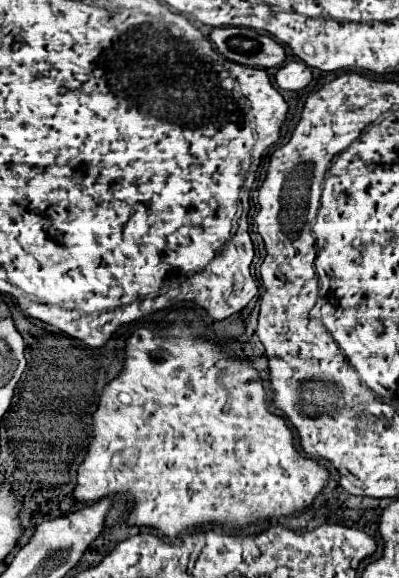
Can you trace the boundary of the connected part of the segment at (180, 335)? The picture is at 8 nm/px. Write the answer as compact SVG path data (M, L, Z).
M184 309L176 312L173 324L165 328L137 328L127 340L125 368L113 382L105 386L101 394L101 406L93 414L93 440L89 444L85 462L79 466L77 472L79 472L77 488L75 488L77 500L91 502L91 500L99 500L111 494L133 496L135 506L129 512L127 522L137 524L137 526L155 526L171 540L177 540L183 530L199 526L199 524L215 524L215 526L231 528L231 526L247 526L249 522L259 520L259 518L281 518L281 516L295 514L307 508L329 480L329 472L317 460L307 458L295 448L293 430L285 426L285 418L271 412L259 374L253 368L253 362L237 360L229 356L223 348L219 348L219 344L207 338L203 340L193 338L193 326L186 320Z

